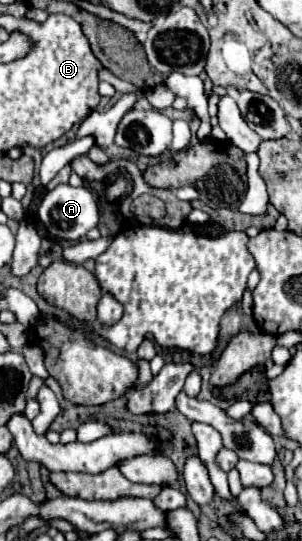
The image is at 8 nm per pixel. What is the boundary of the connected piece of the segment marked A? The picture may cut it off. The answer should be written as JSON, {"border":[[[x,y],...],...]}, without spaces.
{"border":[[[57,185],[53,191],[49,191],[43,197],[37,215],[45,225],[47,233],[63,241],[81,241],[89,229],[97,227],[99,221],[99,209],[93,193],[87,187],[71,187],[71,185]]]}

